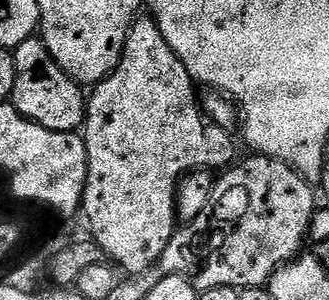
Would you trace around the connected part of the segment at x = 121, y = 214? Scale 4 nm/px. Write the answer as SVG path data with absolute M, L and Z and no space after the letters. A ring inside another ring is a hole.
M140 16L133 21L130 32L126 36L126 48L122 52L122 60L118 64L118 68L114 68L114 72L110 76L106 76L96 83L94 89L87 95L82 137L88 153L88 175L84 185L82 214L88 217L88 226L92 229L91 237L103 248L109 259L113 258L111 261L121 271L125 270L123 272L125 275L145 274L156 263L158 256L162 256L162 252L166 252L166 244L170 244L172 235L178 229L176 190L179 188L181 178L192 171L223 171L233 165L234 159L237 157L237 155L235 156L236 146L232 143L231 136L222 127L215 126L212 122L204 122L204 114L200 111L200 102L196 99L196 90L198 91L197 83L193 82L190 72L186 72L182 60L178 60L178 56L170 48L170 44L166 44L166 36L162 36L155 18Z

